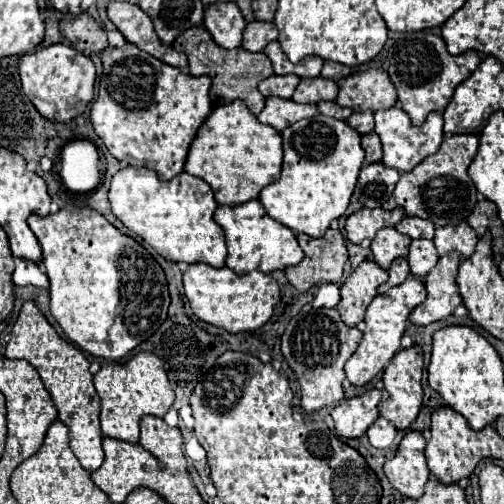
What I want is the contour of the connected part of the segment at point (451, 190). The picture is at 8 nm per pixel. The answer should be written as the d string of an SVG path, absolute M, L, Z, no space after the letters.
M445 134L437 154L425 158L411 172L401 174L389 198L389 208L393 210L401 206L407 216L429 218L437 228L451 222L465 220L477 204L477 190L467 174L473 154L477 154L477 144L479 138L475 134Z

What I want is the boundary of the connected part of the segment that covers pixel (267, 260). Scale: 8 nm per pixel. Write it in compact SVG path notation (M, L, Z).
M249 200L241 206L217 206L215 220L225 230L227 238L227 266L237 274L245 274L251 270L273 272L285 270L287 266L299 264L303 258L303 250L297 244L293 230L273 220L259 200Z

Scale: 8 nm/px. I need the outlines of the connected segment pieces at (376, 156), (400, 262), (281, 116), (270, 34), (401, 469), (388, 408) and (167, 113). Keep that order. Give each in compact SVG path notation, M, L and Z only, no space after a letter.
M375 132L371 134L365 134L361 138L361 146L365 150L365 162L379 162L381 160L381 142L379 142L379 136Z
M397 258L397 262L393 262L393 266L387 270L389 272L389 280L385 284L379 286L379 292L385 294L389 288L401 284L407 276L409 276L409 266L407 266L407 258Z
M269 96L265 100L265 108L257 116L263 124L273 126L277 132L283 132L287 126L291 126L297 120L311 118L317 112L317 104L297 104L293 100L275 98Z
M253 20L243 30L243 48L249 52L261 52L271 40L277 40L277 28L273 22Z
M419 430L407 432L383 470L391 486L403 496L421 498L431 474L425 462L425 436Z
M411 346L399 350L383 374L385 390L389 392L389 398L379 402L379 412L383 418L387 418L391 424L397 426L397 430L407 430L411 422L417 418L423 402L423 390L421 390L421 378L423 378L423 350L421 346Z
M127 42L123 48L107 46L101 52L103 60L103 76L99 82L99 96L91 102L91 122L107 150L119 160L131 166L145 166L157 170L161 180L171 180L179 172L183 172L185 156L189 150L191 140L195 138L197 128L203 124L207 114L211 112L209 100L209 76L191 76L173 68L145 50Z

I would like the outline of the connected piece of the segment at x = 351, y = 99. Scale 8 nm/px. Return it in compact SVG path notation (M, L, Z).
M367 68L361 72L343 78L339 84L337 104L347 106L355 112L361 110L385 110L391 108L397 100L395 86L381 68Z

